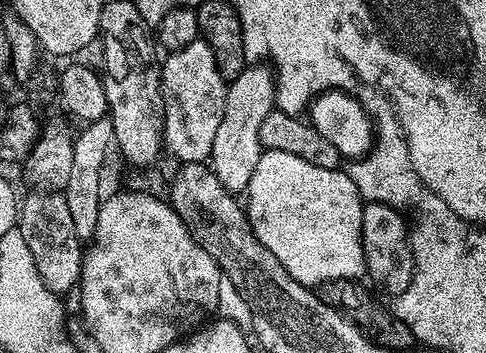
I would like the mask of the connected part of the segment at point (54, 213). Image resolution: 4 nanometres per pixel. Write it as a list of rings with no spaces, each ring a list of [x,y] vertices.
[[[32,191],[25,201],[23,198],[18,209],[18,228],[22,231],[22,239],[26,239],[26,247],[30,247],[30,255],[34,255],[34,267],[38,267],[38,275],[42,275],[48,290],[57,295],[65,295],[71,289],[73,292],[80,280],[84,253],[63,192]]]

